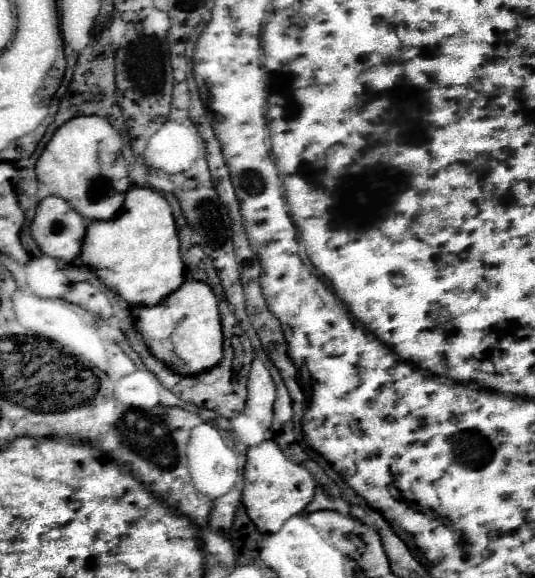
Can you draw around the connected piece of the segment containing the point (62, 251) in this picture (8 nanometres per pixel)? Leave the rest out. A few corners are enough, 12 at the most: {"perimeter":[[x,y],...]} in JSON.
{"perimeter":[[65,200],[39,202],[31,236],[43,254],[73,262],[85,218]]}

